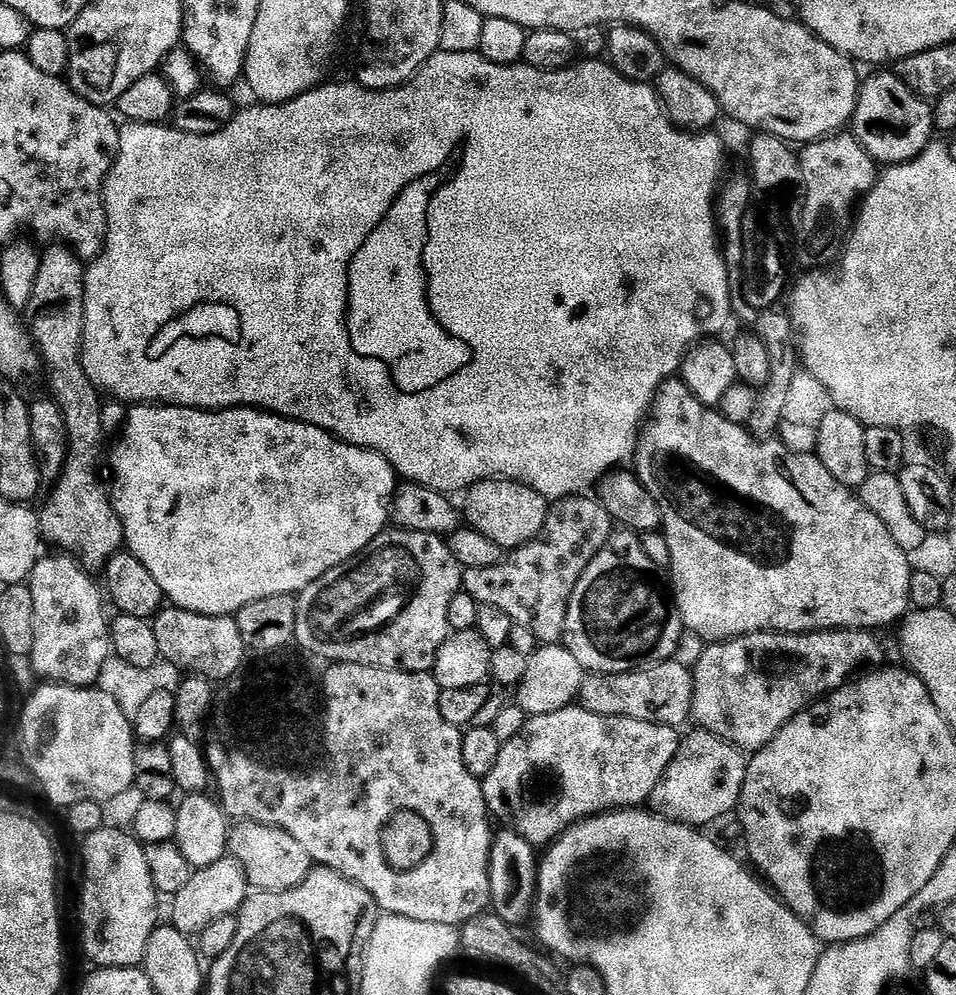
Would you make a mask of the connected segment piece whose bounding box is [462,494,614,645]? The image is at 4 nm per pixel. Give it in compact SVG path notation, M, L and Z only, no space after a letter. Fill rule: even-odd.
M591 495L567 496L549 507L544 529L530 542L513 548L498 566L466 568L462 588L478 603L498 606L510 614L513 625L526 627L541 645L559 644L564 638L568 603L578 578L614 535L612 515Z

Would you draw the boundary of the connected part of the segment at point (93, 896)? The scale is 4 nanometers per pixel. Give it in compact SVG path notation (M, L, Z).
M105 826L98 830L94 830L94 834L83 837L82 844L84 844L84 893L80 896L80 908L84 911L85 954L96 963L95 967L97 969L134 968L143 965L144 955L148 953L148 943L154 934L154 930L158 926L158 920L156 920L156 900L158 901L158 893L154 878L150 874L150 865L146 862L146 854L144 853L145 845L141 844L131 831L125 830L125 832L123 832L122 829L111 828L111 826Z

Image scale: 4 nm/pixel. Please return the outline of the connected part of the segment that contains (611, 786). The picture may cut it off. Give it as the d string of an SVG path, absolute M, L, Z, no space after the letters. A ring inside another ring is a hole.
M569 706L558 710L554 714L545 716L533 716L527 722L524 729L514 738L503 741L501 754L498 762L494 765L494 770L482 780L484 785L484 797L488 803L489 813L497 817L505 816L507 822L513 829L520 832L522 838L535 846L547 846L563 834L569 826L577 824L580 820L587 820L589 816L603 816L606 812L619 810L622 808L639 808L647 805L651 801L654 790L662 778L662 774L670 766L674 754L680 748L682 736L679 731L665 724L655 724L654 722L642 722L634 718L625 716L603 716L602 714L590 714L590 710L579 706Z

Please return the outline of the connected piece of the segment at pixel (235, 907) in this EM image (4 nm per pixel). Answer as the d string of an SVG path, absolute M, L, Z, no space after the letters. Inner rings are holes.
M225 858L214 862L214 866L195 869L190 883L184 889L178 890L176 896L171 897L171 927L177 928L189 938L195 937L202 930L206 930L206 926L218 922L218 918L237 915L249 895L248 879L237 860Z

